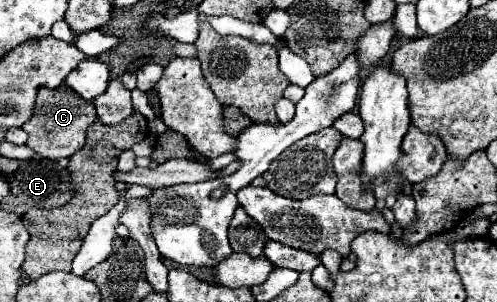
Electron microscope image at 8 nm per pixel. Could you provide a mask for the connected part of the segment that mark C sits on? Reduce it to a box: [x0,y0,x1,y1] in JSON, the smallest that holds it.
[22,85,96,159]

